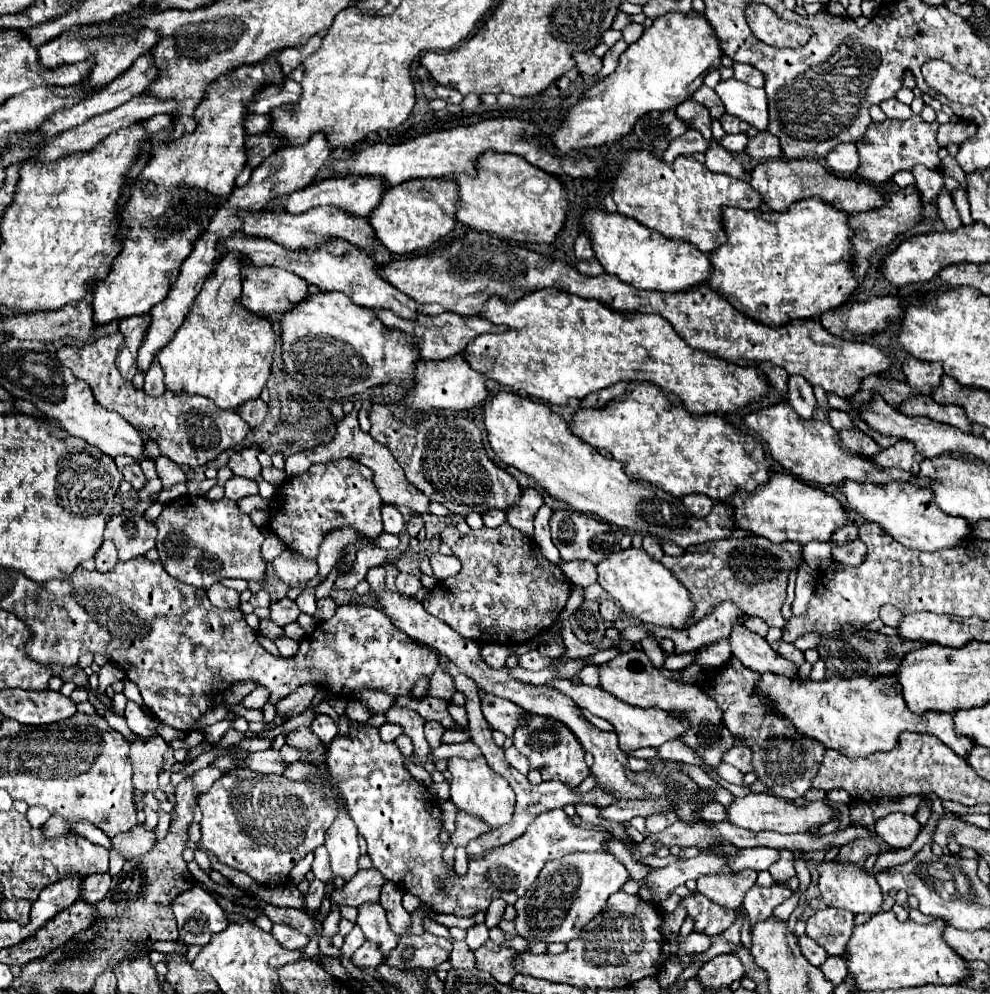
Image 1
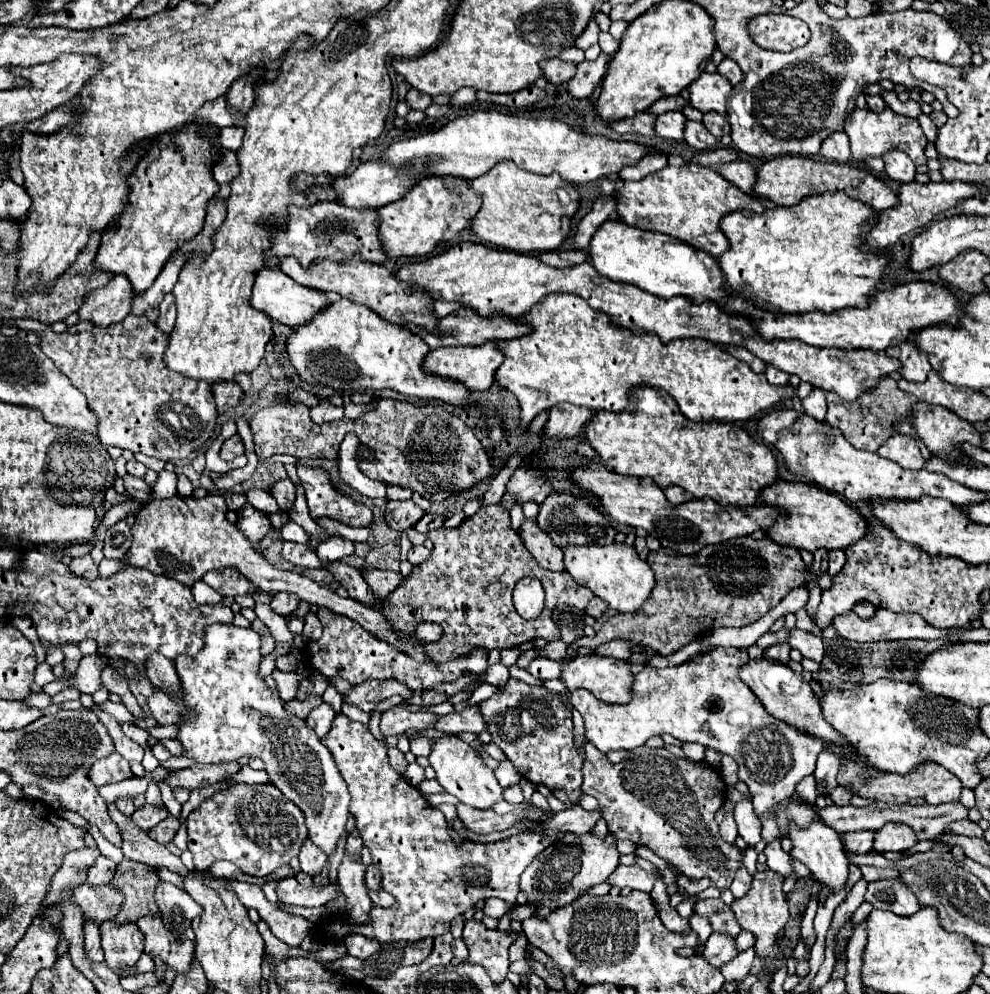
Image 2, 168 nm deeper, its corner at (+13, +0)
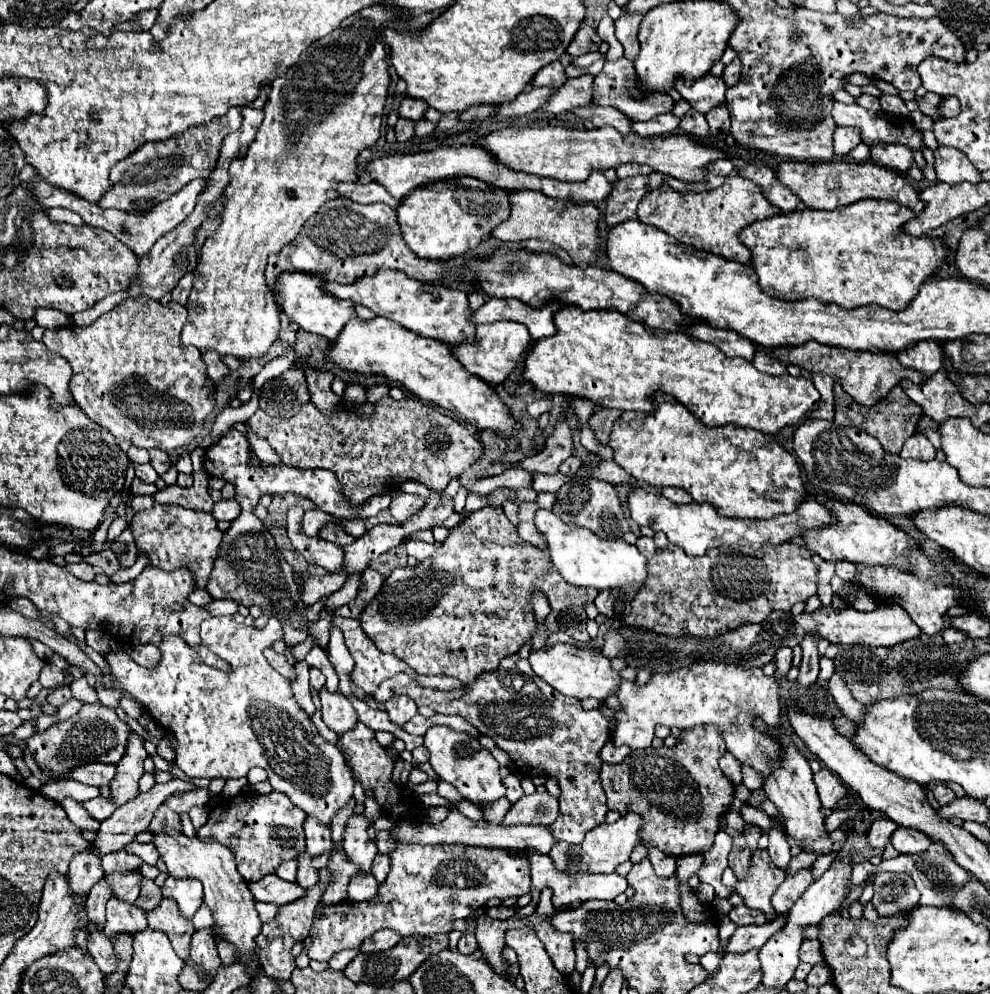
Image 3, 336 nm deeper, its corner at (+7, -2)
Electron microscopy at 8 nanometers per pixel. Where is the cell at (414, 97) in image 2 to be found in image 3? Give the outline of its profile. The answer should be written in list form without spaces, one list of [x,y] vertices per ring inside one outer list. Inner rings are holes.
[[[405,97],[401,101],[401,109],[399,109],[399,117],[403,119],[411,119],[411,121],[419,121],[425,113],[427,105],[425,101],[419,101],[419,99],[411,99],[411,97]]]

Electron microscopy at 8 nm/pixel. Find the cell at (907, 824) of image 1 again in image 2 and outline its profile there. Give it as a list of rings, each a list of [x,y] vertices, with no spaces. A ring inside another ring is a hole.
[[[887,823],[875,831],[873,849],[881,851],[881,853],[885,853],[885,851],[907,851],[915,843],[917,843],[917,837],[911,831],[911,827],[901,825],[901,823]]]

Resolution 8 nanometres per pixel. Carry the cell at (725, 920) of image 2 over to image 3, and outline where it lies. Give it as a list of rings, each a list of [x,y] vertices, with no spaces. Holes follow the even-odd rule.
[[[745,905],[741,907],[733,907],[731,913],[729,913],[729,919],[735,923],[735,925],[761,925],[765,923],[765,915],[763,913],[757,913],[755,909],[749,909]]]

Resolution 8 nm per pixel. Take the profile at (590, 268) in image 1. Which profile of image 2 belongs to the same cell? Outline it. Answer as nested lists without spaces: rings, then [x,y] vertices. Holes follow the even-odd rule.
[[[549,251],[549,253],[541,253],[539,259],[551,267],[563,269],[563,267],[573,267],[587,261],[587,253],[585,251]]]

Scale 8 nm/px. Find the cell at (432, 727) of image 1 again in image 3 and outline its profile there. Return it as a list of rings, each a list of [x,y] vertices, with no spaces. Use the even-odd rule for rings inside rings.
[[[397,695],[397,697],[391,697],[387,703],[385,703],[385,709],[391,717],[391,721],[395,725],[403,725],[407,723],[415,713],[417,713],[417,705],[411,697],[407,695]]]

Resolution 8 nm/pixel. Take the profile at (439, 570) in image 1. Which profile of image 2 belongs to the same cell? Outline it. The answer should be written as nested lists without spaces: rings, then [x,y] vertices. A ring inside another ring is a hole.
[[[411,547],[409,549],[409,561],[413,563],[413,565],[421,565],[421,563],[425,563],[427,559],[429,559],[429,555],[431,555],[431,551],[427,549],[427,547]]]

